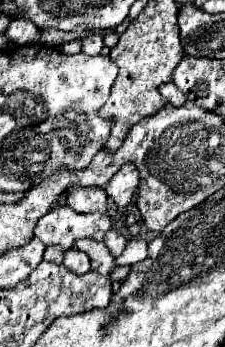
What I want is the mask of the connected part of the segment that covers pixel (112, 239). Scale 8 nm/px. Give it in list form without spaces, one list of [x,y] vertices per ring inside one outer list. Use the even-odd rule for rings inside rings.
[[[108,231],[108,235],[104,237],[104,243],[106,243],[106,247],[110,249],[112,255],[120,255],[124,251],[128,239],[122,233],[118,233],[118,231]]]

